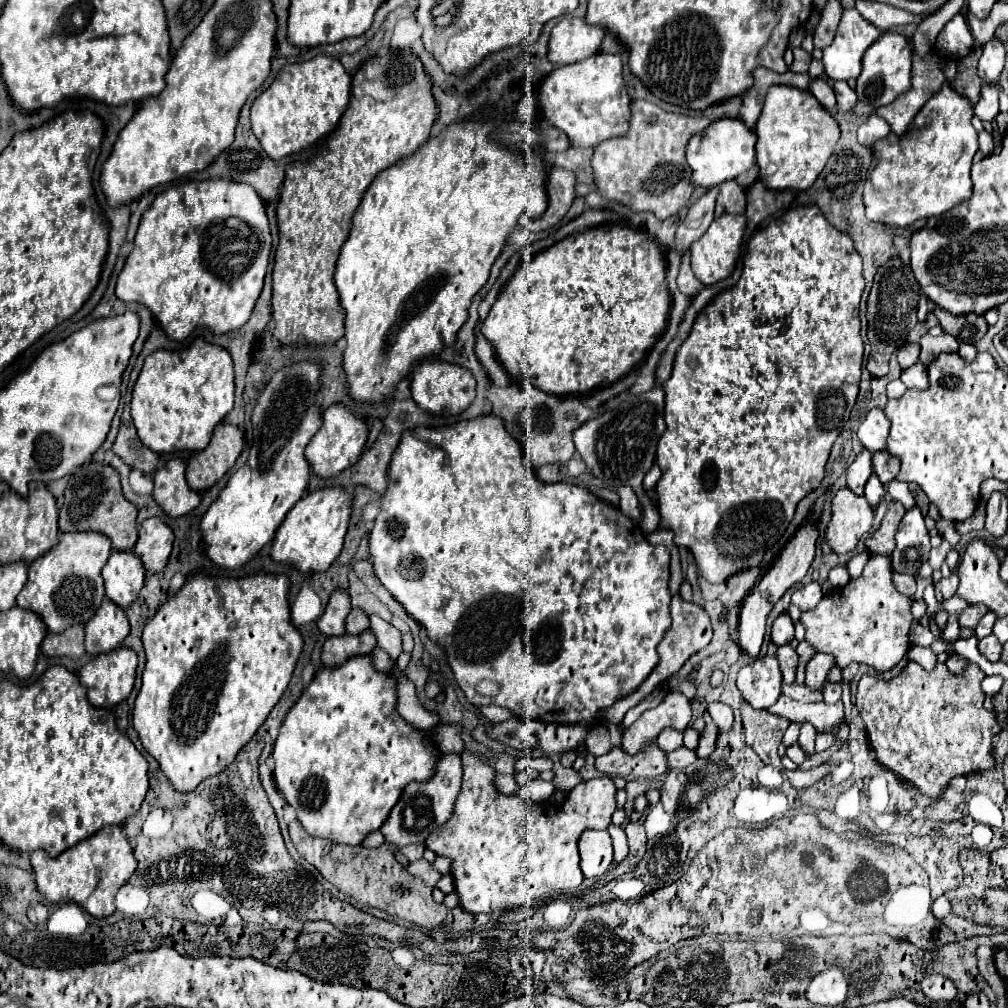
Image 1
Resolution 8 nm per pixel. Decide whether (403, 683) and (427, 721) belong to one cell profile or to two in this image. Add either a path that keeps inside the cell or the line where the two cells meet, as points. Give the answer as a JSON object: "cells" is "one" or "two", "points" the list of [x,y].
{"cells":"one","points":[[411,703]]}

